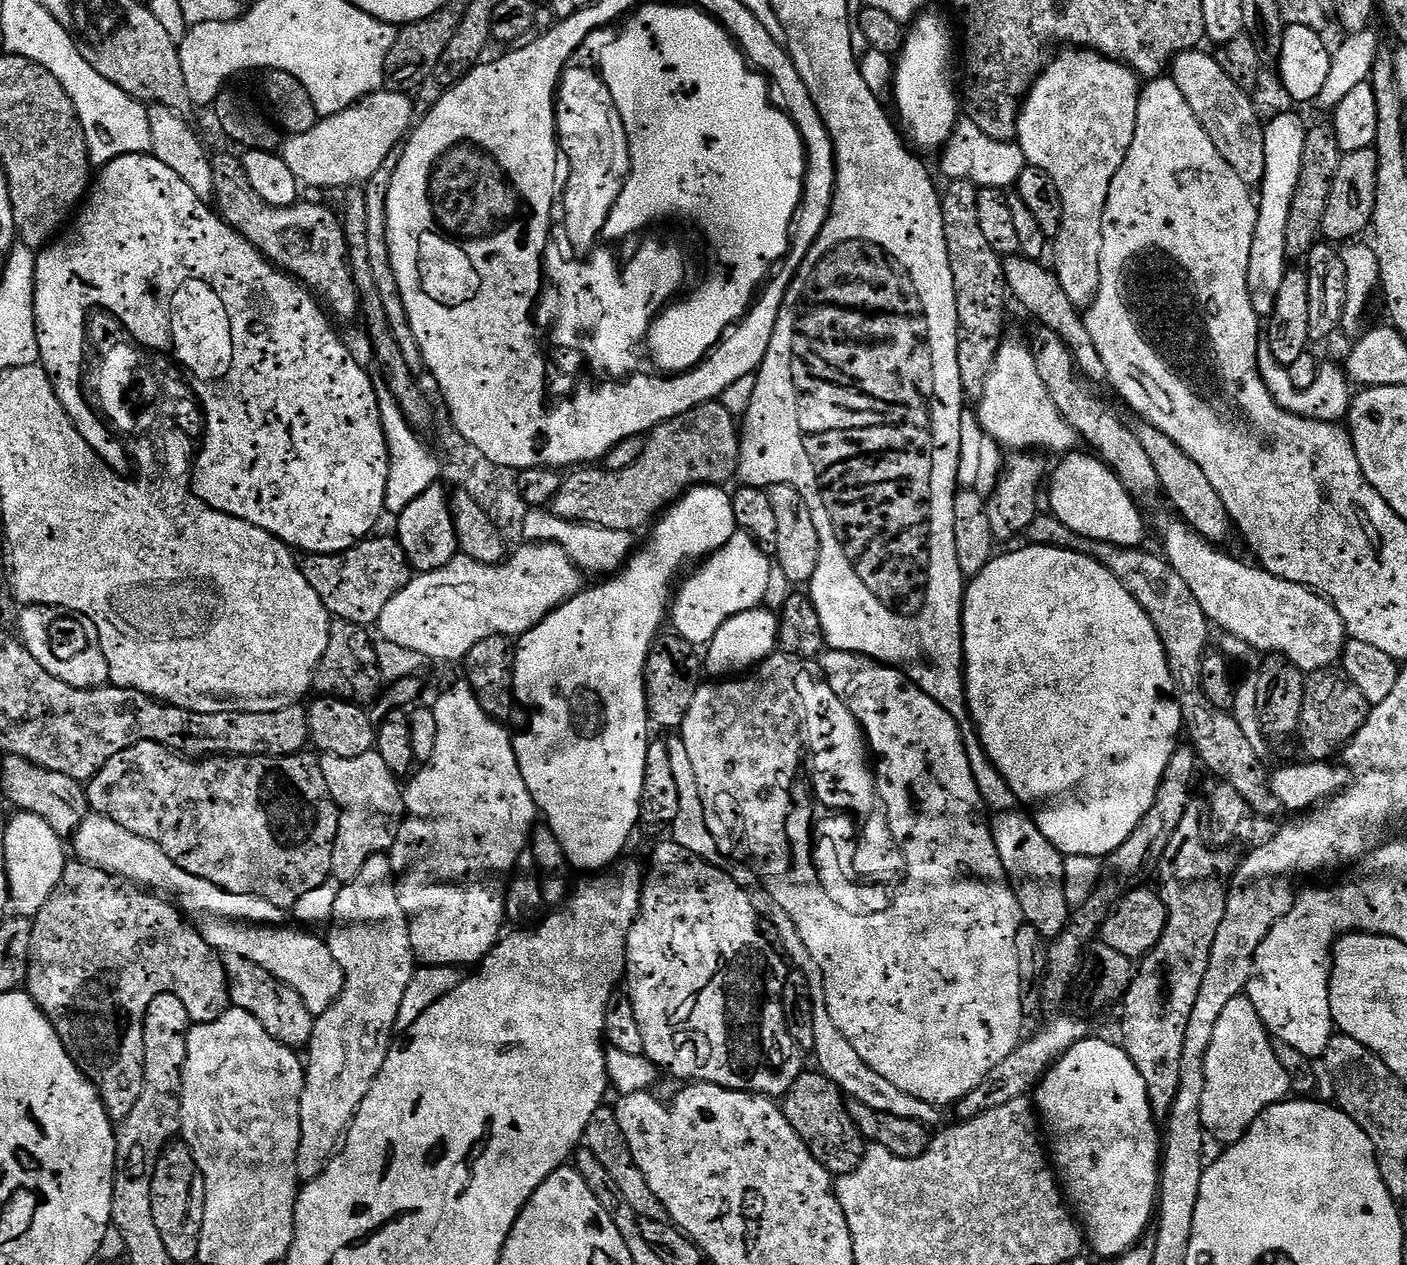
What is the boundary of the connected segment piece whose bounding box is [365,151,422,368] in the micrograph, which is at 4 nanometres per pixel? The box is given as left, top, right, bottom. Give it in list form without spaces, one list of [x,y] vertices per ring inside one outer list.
[[[399,151],[390,153],[382,162],[382,166],[374,170],[374,174],[366,182],[367,249],[370,254],[371,273],[375,279],[375,287],[378,289],[379,297],[382,298],[384,310],[386,310],[388,328],[398,345],[398,350],[404,354],[405,362],[410,368],[416,368],[416,365],[419,367],[422,361],[417,350],[416,339],[413,338],[413,332],[410,330],[409,320],[406,318],[405,307],[402,306],[401,292],[394,278],[394,270],[388,257],[388,242],[384,235],[384,199],[388,196],[388,187],[399,161]]]

